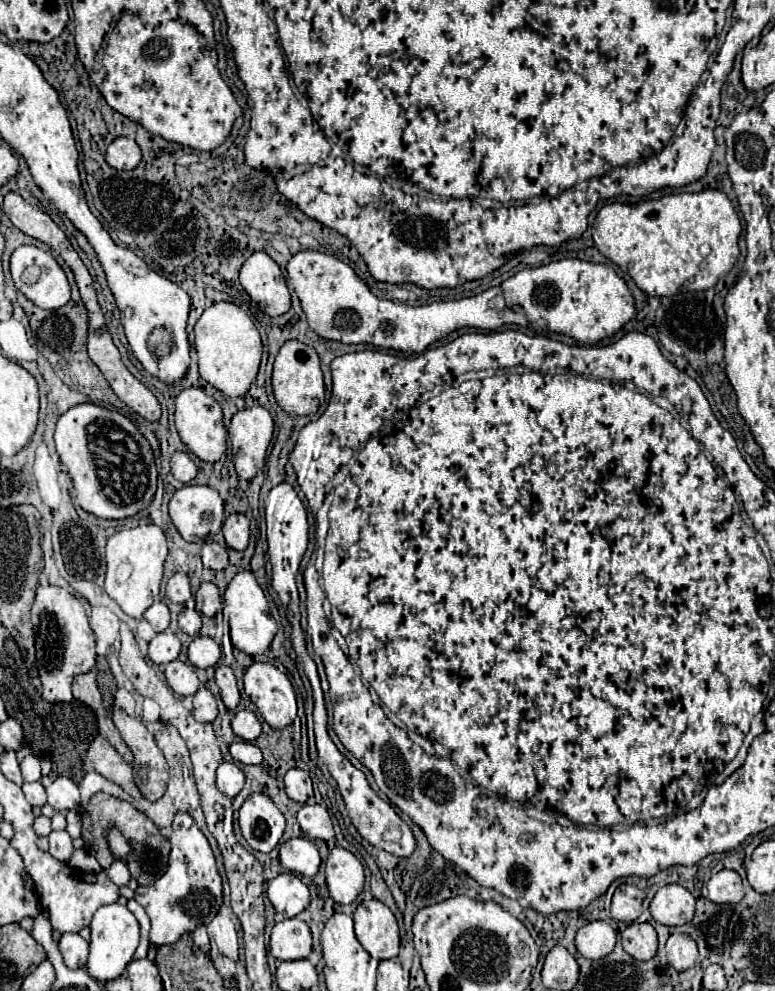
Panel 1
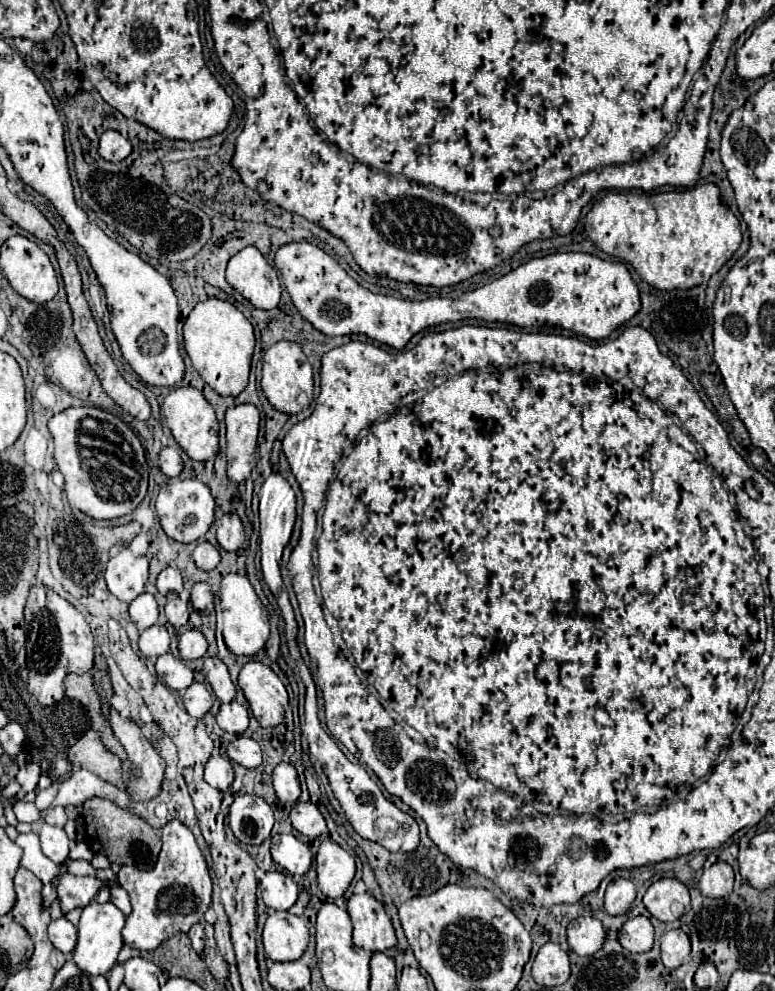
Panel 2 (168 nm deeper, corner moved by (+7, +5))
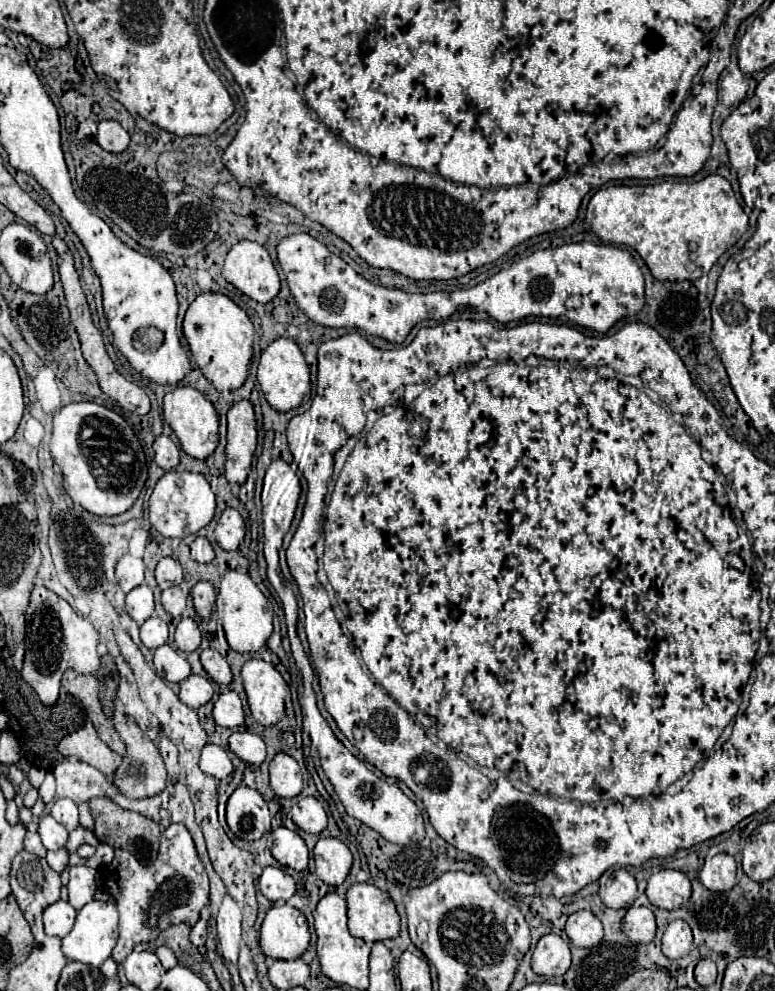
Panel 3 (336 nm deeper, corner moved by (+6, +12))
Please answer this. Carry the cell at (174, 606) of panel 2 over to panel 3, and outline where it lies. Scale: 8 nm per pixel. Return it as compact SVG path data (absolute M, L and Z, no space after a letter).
M171 586L161 594L161 604L169 616L181 616L181 612L185 610L185 600L187 596L181 592L179 586Z

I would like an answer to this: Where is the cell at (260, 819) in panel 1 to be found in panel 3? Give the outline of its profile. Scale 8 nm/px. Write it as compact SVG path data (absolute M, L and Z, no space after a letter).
M239 786L227 800L227 826L241 840L259 840L271 830L267 802L253 788Z

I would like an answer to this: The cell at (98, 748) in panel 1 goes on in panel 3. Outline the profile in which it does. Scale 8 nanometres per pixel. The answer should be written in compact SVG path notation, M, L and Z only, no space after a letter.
M87 722L81 730L67 734L57 744L57 750L61 756L83 760L107 776L113 776L121 764L121 756L115 754L105 742L99 740L91 722Z

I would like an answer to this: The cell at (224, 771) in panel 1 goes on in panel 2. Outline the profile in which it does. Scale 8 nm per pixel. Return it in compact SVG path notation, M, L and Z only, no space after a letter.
M212 755L206 763L204 781L220 791L226 791L234 781L234 769L230 765L230 759L226 759L222 755Z

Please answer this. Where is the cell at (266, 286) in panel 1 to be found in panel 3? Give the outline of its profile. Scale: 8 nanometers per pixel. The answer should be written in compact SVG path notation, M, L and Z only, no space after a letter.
M251 240L237 242L223 266L223 278L255 302L269 302L279 292L279 274L267 250Z

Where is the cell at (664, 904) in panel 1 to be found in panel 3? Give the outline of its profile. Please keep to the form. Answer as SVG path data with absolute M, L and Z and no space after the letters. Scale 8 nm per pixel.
M661 870L651 874L645 890L649 902L663 910L675 910L689 902L691 898L691 882L679 870Z

